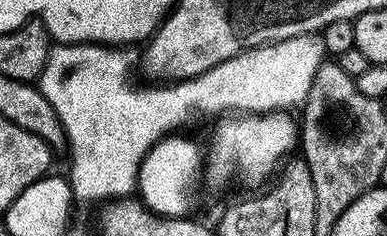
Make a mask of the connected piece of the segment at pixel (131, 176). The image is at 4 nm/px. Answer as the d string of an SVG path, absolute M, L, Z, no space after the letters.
M304 34L303 36L295 36L291 40L283 40L282 42L273 42L270 46L260 46L257 50L248 50L246 54L239 55L238 58L227 60L227 64L223 64L219 68L215 68L211 72L207 72L198 78L192 78L189 82L178 82L176 84L145 84L149 86L133 86L133 78L129 73L135 70L135 54L133 58L133 50L129 48L110 48L100 44L73 44L68 47L69 58L52 57L47 60L47 68L43 72L43 76L39 79L40 92L47 98L51 104L51 108L60 111L62 105L69 106L69 118L67 116L67 125L65 127L66 136L68 138L68 151L79 156L79 182L74 183L73 196L78 203L81 202L101 202L100 204L109 204L114 200L125 200L130 197L129 194L138 189L141 166L145 163L145 158L156 148L158 142L162 138L172 135L185 121L188 120L189 114L217 114L224 115L226 112L236 112L241 116L268 116L274 112L293 112L293 109L304 107L305 101L309 99L311 92L311 84L315 84L315 76L322 62L326 61L325 40L321 34Z

